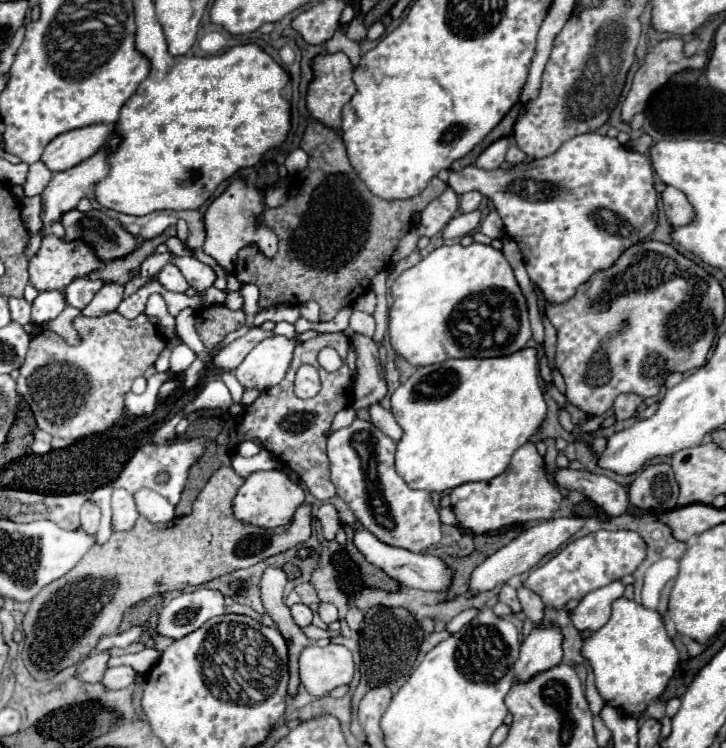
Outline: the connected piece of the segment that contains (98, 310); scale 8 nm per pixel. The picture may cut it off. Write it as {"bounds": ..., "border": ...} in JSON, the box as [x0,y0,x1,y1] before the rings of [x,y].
{"bounds":[82,282,124,316],"border":[[[114,282],[104,284],[96,292],[92,304],[88,304],[88,308],[82,310],[82,314],[84,316],[102,316],[102,314],[114,312],[118,308],[118,304],[122,302],[122,298],[124,298],[124,286],[122,284],[114,284]]]}

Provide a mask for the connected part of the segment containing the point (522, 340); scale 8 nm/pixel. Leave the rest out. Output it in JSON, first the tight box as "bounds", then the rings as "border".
{"bounds":[390,242,532,366],"border":[[[472,242],[470,246],[444,244],[422,258],[414,268],[406,270],[392,286],[394,304],[390,308],[390,342],[398,356],[414,366],[428,366],[444,362],[446,358],[472,358],[472,356],[504,356],[518,352],[532,336],[528,322],[526,298],[518,286],[512,266],[502,250],[490,244]]]}

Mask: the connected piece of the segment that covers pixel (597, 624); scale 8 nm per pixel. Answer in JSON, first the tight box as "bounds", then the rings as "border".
{"bounds":[570,582,624,632],"border":[[[612,582],[604,588],[598,588],[590,594],[586,594],[578,608],[570,612],[570,618],[578,630],[592,630],[596,632],[610,620],[612,602],[624,594],[622,582]]]}

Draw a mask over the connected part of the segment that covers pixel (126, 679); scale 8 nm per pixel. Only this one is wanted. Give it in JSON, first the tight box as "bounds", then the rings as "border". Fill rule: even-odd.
{"bounds":[102,666,136,688],"border":[[[116,666],[116,668],[108,668],[102,682],[108,686],[108,688],[126,688],[130,686],[134,680],[136,680],[136,670],[132,666]]]}

